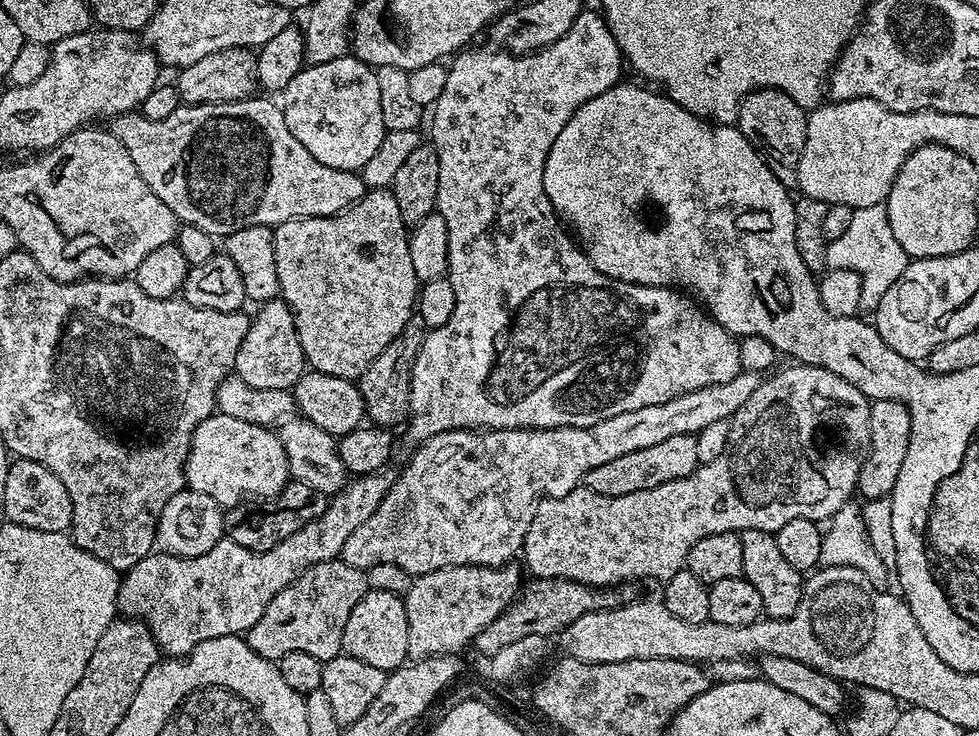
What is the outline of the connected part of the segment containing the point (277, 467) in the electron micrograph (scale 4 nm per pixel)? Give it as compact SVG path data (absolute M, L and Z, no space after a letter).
M216 412L192 432L184 479L187 487L214 498L216 505L224 510L241 502L268 502L288 484L288 455L271 427Z

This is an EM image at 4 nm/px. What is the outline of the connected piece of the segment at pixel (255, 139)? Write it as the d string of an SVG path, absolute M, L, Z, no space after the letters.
M272 98L256 99L235 100L229 104L189 104L176 108L174 114L169 114L167 118L161 120L151 120L136 110L124 112L111 117L110 130L114 138L118 138L122 146L126 146L126 154L130 154L130 162L134 162L142 182L146 182L151 192L158 194L158 198L162 198L162 202L166 202L166 206L174 210L177 221L180 224L198 226L198 230L206 230L206 234L217 238L234 234L234 230L246 230L246 226L275 226L287 220L299 220L302 216L337 216L339 212L345 212L351 204L356 204L364 197L366 189L360 172L338 170L318 162L318 158L314 158L314 154L310 154L310 150L306 150L306 146L302 146L302 142L298 142L294 134L290 134L290 126L286 126L283 107L277 101L275 104L272 101L275 99Z

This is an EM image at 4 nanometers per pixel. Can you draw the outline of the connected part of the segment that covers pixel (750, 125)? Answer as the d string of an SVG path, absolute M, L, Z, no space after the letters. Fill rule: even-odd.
M758 88L749 92L740 102L740 133L759 150L770 170L789 190L797 187L796 175L802 150L806 146L807 125L808 112L802 106L798 106L791 91L783 88Z

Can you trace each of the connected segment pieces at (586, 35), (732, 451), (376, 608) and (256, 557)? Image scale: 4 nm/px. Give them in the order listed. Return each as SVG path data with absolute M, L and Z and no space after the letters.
M585 10L576 19L574 26L570 26L570 30L566 30L566 34L558 38L558 42L540 48L537 52L529 52L526 56L515 56L512 52L497 50L492 46L476 47L456 53L447 65L446 86L442 86L442 94L438 94L436 103L430 108L430 143L438 154L436 211L442 218L446 218L446 234L450 236L447 277L450 286L454 286L454 314L450 314L450 322L446 322L446 326L431 329L418 350L410 382L410 410L406 421L409 438L416 440L415 442L423 442L431 436L437 436L439 432L453 432L459 428L491 430L594 426L598 422L606 422L606 418L614 418L614 414L626 414L626 410L658 406L687 392L730 382L730 378L742 371L740 340L731 336L717 320L713 320L691 296L677 289L631 284L602 274L590 262L583 247L570 235L569 229L557 216L550 198L546 198L544 167L550 154L550 146L554 146L558 134L562 134L562 126L566 126L566 122L570 122L570 118L574 118L574 114L583 104L590 102L590 98L598 98L598 94L621 83L622 53L614 34L608 28L607 20L599 11Z
M793 363L793 368L781 367L773 371L769 378L761 379L760 384L746 398L745 404L740 407L732 416L730 421L730 438L728 439L728 449L714 462L701 464L686 478L678 478L674 482L662 482L662 486L654 486L654 490L637 490L634 494L618 494L617 496L607 496L606 494L594 494L594 490L583 486L575 488L570 494L565 496L550 496L543 500L536 508L534 518L530 522L530 530L526 530L524 547L522 549L523 567L532 571L533 577L549 580L550 578L562 578L563 580L573 580L579 584L588 584L591 588L607 588L609 586L619 586L625 582L637 582L645 576L648 580L663 582L669 580L685 567L688 563L688 555L694 546L694 542L702 542L710 534L722 534L723 532L735 532L737 534L746 530L762 530L775 534L786 526L786 522L791 522L793 518L810 518L811 520L828 520L836 511L853 499L857 491L856 483L860 473L860 462L866 451L868 442L868 427L870 426L870 401L867 396L858 390L846 378L838 378L838 374L830 374L830 370L819 368L813 364Z
M369 590L358 606L350 610L350 618L342 634L342 649L350 658L358 658L358 662L367 662L369 666L378 666L378 670L385 674L403 668L409 659L404 597L389 594L386 590Z
M387 471L371 472L368 476L358 476L349 479L341 492L331 497L326 510L314 522L302 526L298 534L290 534L278 546L274 546L265 552L251 552L242 546L238 546L232 540L220 538L213 548L197 551L194 556L169 556L167 552L153 551L143 556L133 568L123 573L118 590L117 609L125 617L143 620L148 629L152 631L152 637L156 639L161 653L172 658L188 656L194 646L206 642L210 638L222 638L223 636L239 636L246 634L266 614L266 606L274 602L274 598L283 588L290 586L306 570L318 566L318 562L337 559L350 534L378 510L382 498L390 490L393 477L387 476Z

